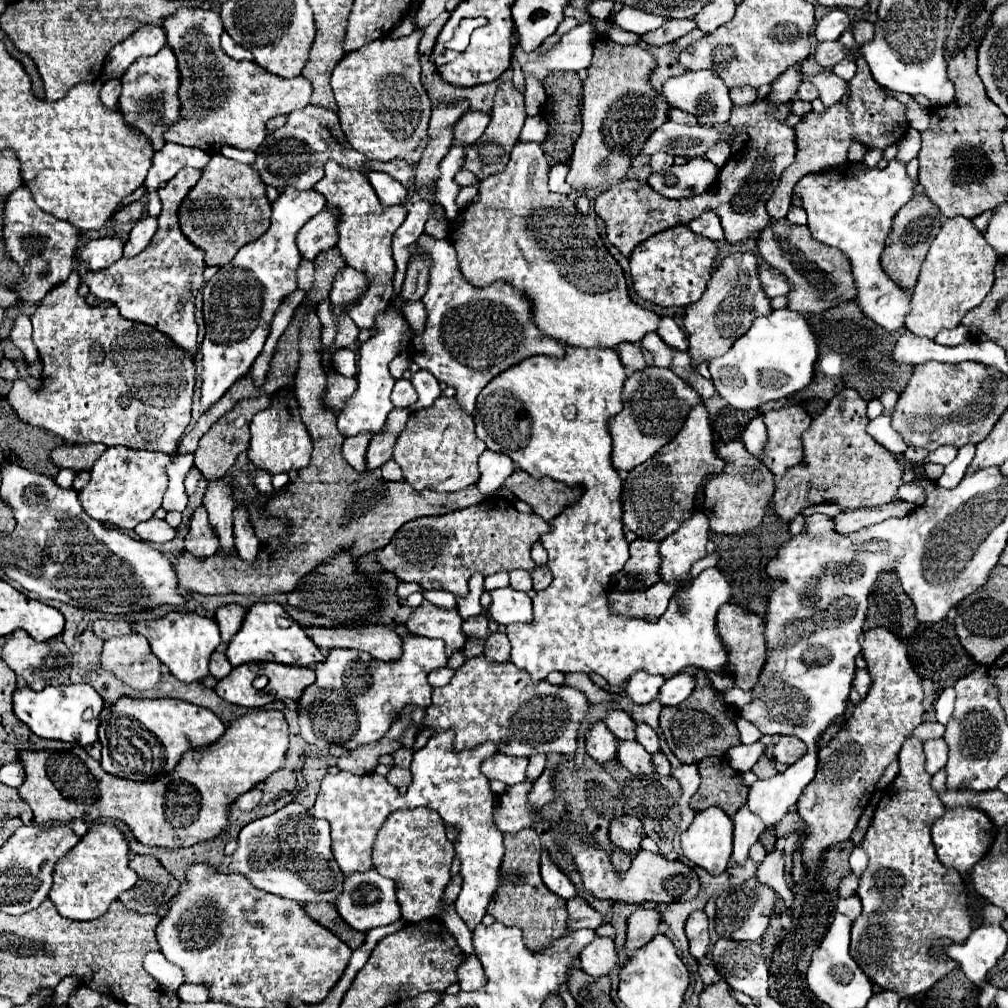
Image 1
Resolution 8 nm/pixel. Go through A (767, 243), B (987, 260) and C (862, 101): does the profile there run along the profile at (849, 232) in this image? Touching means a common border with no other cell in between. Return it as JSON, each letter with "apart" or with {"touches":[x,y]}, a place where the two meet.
{"A":{"touches":[841,251]},"B":{"touches":[908,309]},"C":{"touches":[802,177]}}

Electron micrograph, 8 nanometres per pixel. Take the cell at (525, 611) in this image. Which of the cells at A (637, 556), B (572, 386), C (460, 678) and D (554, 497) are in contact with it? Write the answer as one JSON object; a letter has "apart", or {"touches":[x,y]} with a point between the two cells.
{"A":"apart","B":{"touches":[525,622]},"C":"apart","D":"apart"}

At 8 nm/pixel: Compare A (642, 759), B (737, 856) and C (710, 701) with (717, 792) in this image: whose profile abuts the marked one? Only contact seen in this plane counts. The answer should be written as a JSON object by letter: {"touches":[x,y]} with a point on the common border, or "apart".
{"A":"apart","B":{"touches":[739,809]},"C":{"touches":[710,756]}}

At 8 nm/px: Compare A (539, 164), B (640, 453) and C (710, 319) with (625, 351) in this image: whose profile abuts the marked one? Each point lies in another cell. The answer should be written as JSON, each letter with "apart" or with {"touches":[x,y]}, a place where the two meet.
{"A":{"touches":[627,341]},"B":{"touches":[637,370]},"C":"apart"}

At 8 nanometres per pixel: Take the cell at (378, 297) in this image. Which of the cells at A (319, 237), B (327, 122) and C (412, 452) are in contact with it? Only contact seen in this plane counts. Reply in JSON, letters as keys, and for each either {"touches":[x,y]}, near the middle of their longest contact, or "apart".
{"A":{"touches":[339,222]},"B":{"touches":[340,166]},"C":"apart"}

